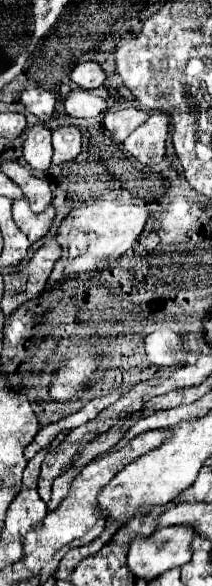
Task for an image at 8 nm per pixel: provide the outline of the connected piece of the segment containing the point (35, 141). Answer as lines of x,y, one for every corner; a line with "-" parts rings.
35,124
25,130
25,142
23,142
23,156
29,162
31,168
43,172
51,164
51,130
45,124

